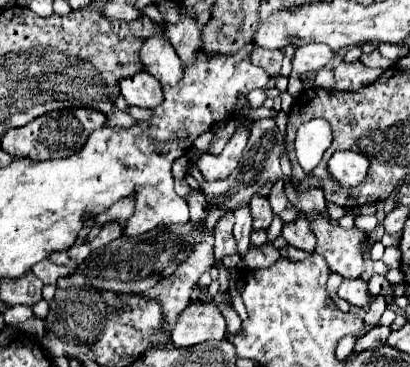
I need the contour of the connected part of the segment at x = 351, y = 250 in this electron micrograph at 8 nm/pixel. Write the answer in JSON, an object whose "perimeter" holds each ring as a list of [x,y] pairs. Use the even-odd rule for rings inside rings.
{"perimeter":[[[316,216],[314,220],[308,218],[308,224],[310,224],[310,230],[314,232],[316,236],[316,254],[320,254],[326,262],[328,262],[328,268],[334,272],[334,274],[340,274],[342,278],[358,278],[358,276],[364,276],[366,272],[366,264],[364,264],[364,256],[360,252],[360,242],[364,240],[364,232],[360,232],[358,228],[352,228],[352,230],[344,230],[340,226],[332,226],[328,218],[324,216]]]}

